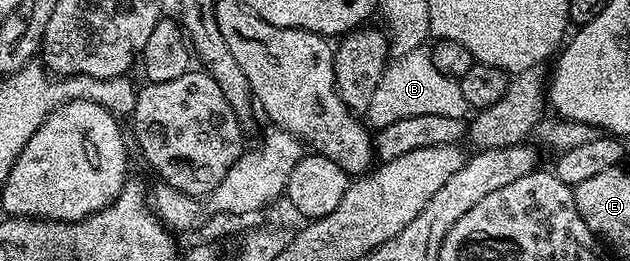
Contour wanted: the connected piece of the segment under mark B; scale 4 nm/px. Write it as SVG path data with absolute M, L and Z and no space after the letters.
M420 47L399 55L385 67L382 80L378 82L378 87L370 98L366 120L373 129L379 130L410 116L440 114L463 118L468 111L459 81L439 72L431 53L425 47Z

